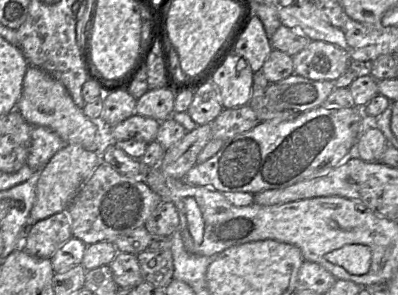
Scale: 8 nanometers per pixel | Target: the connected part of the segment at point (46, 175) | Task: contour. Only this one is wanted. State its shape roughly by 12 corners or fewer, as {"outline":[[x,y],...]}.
{"outline":[[65,144],[35,177],[30,225],[65,211],[101,162]]}

